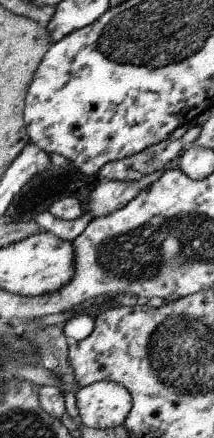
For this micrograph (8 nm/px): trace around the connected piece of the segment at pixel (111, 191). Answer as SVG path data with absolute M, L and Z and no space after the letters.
M182 151L167 164L164 164L160 171L152 172L152 174L143 175L140 179L134 181L105 181L100 180L96 188L92 190L86 197L85 211L92 216L92 219L98 216L106 216L114 210L123 208L134 196L140 194L140 190L148 188L154 180L158 180L164 172L178 168L178 158Z

